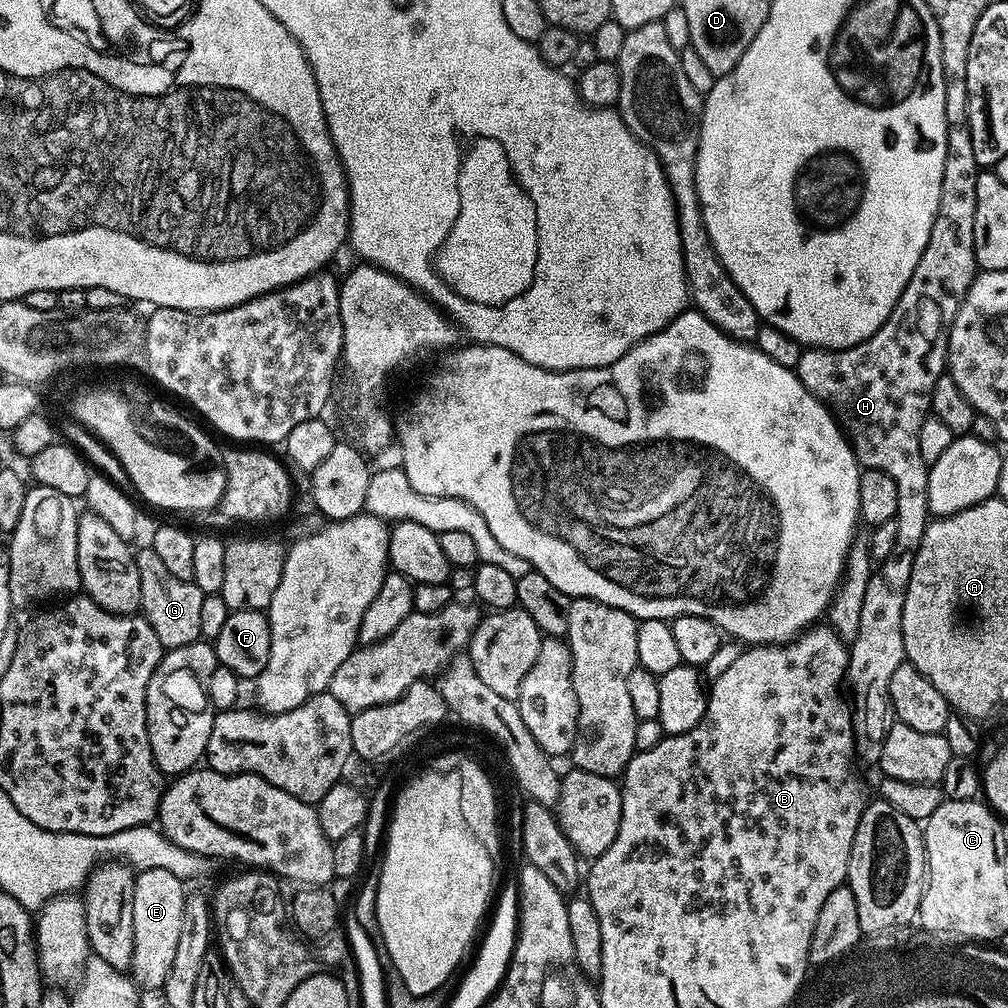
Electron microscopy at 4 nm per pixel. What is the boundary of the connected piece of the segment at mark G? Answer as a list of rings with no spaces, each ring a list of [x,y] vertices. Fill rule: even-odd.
[[[144,546],[136,552],[138,578],[142,582],[140,591],[140,608],[144,619],[150,622],[154,634],[158,634],[161,649],[167,650],[197,643],[201,639],[201,611],[204,592],[191,580],[174,578],[166,565],[160,561],[158,554],[150,546]]]

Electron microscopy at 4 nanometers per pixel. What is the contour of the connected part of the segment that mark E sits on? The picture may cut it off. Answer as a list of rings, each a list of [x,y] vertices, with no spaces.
[[[167,870],[136,872],[134,886],[134,954],[130,976],[141,989],[163,989],[166,974],[178,950],[178,934],[184,925],[185,881]]]

